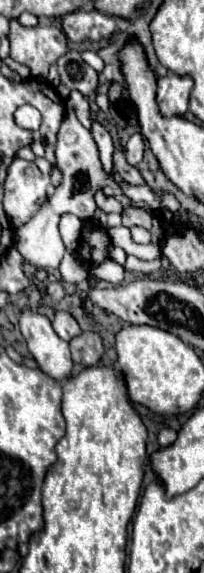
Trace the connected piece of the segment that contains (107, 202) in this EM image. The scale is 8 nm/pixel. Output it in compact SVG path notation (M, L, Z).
M102 191L96 193L96 205L98 205L100 209L104 209L106 213L122 213L122 211L124 211L124 207L122 207L114 197L104 197Z

